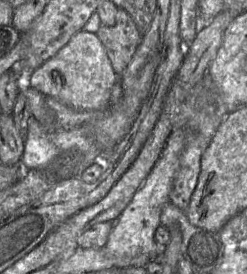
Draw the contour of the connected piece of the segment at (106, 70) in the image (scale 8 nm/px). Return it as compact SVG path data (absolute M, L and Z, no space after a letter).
M82 28L54 56L28 73L24 86L37 90L46 98L56 99L74 110L97 112L111 105L117 77L96 33Z

